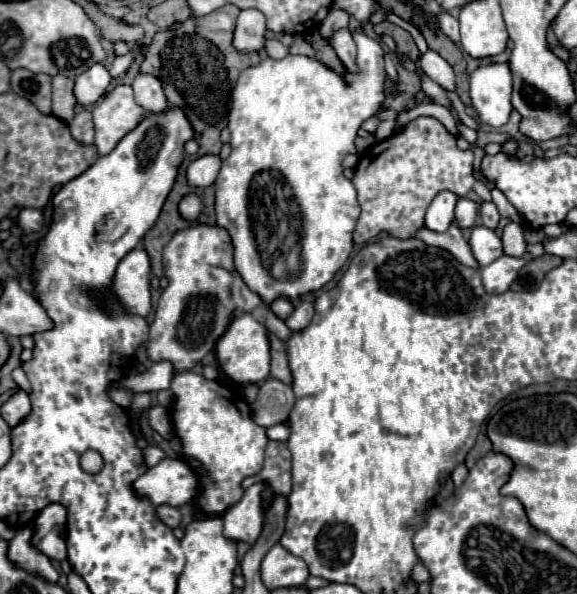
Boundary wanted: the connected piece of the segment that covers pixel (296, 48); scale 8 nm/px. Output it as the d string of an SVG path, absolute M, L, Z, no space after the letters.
M295 35L295 41L291 45L291 53L293 55L305 55L305 57L315 57L313 47L303 39L303 35Z

